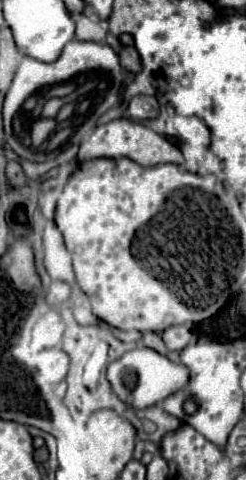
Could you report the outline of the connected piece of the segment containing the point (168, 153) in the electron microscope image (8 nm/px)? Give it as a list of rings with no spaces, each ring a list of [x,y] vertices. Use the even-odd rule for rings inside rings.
[[[117,118],[107,124],[99,124],[91,132],[91,136],[85,142],[81,142],[77,160],[83,162],[83,160],[95,160],[95,158],[131,158],[133,162],[137,162],[139,166],[145,166],[145,168],[151,168],[157,164],[167,164],[167,162],[173,162],[173,164],[181,162],[179,150],[167,138],[163,138],[157,132],[153,132],[151,128],[147,128],[139,122],[133,122],[133,120],[127,120],[127,118]]]

